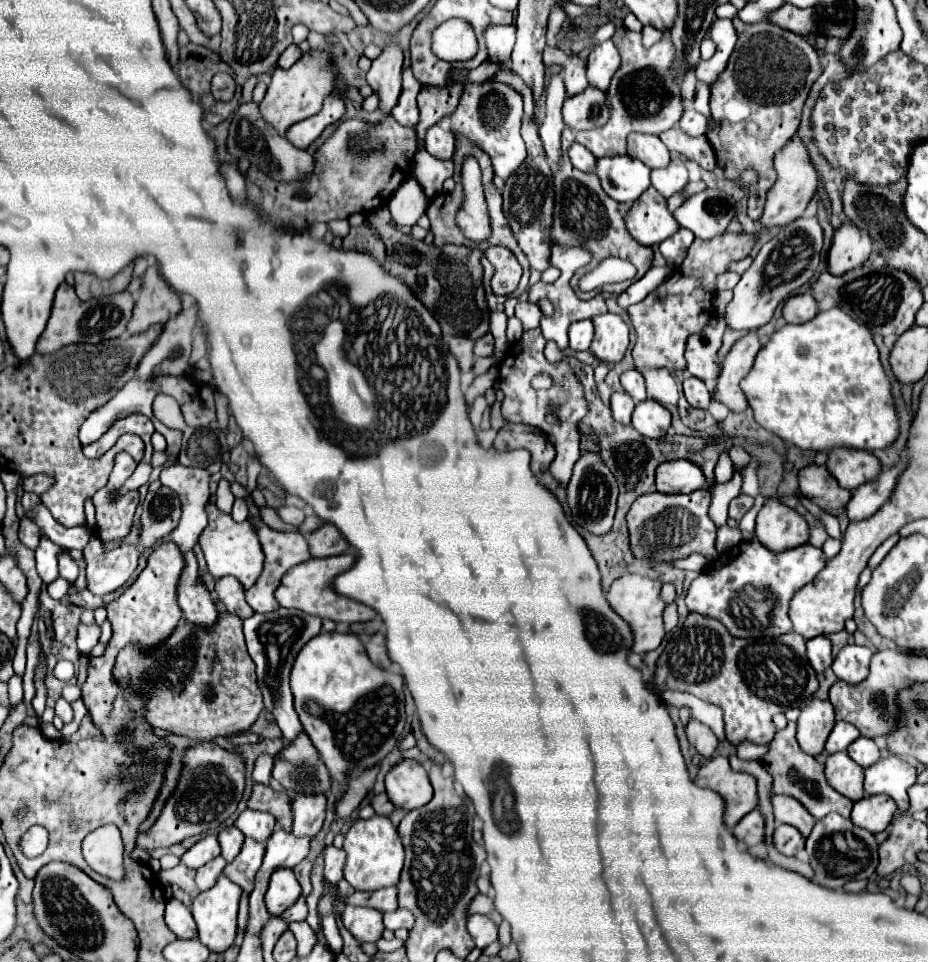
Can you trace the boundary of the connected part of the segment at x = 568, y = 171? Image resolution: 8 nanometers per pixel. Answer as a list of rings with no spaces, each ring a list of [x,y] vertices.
[[[566,128],[562,130],[562,164],[560,164],[558,172],[554,174],[554,222],[552,222],[552,228],[550,228],[550,240],[554,244],[558,244],[558,246],[566,246],[566,248],[580,246],[580,248],[590,250],[590,254],[592,254],[590,264],[584,266],[582,270],[578,270],[570,280],[572,290],[584,300],[592,298],[594,294],[600,294],[600,290],[594,290],[594,292],[580,292],[578,290],[578,280],[586,272],[590,272],[600,260],[604,260],[608,256],[618,256],[618,258],[630,260],[638,268],[636,279],[624,283],[608,284],[606,288],[602,288],[602,292],[616,292],[619,295],[620,292],[624,292],[631,284],[642,278],[650,270],[652,256],[654,256],[652,248],[638,244],[630,236],[630,232],[628,232],[628,228],[624,224],[624,216],[630,210],[630,206],[608,198],[608,194],[604,194],[604,190],[600,186],[600,178],[596,174],[584,174],[584,172],[576,170],[572,166],[572,162],[568,160],[568,148],[572,144],[568,144],[564,148],[564,134],[566,134]]]

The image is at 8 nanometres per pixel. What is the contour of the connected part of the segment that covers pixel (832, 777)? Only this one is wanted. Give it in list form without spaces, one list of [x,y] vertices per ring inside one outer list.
[[[846,752],[828,756],[824,766],[826,766],[824,770],[826,780],[836,792],[844,794],[854,802],[864,796],[864,772],[848,758]]]

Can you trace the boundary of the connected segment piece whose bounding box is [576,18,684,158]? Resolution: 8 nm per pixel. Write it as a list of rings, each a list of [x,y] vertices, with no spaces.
[[[614,18],[612,22],[616,26],[612,42],[622,56],[622,66],[616,70],[612,84],[606,92],[608,106],[610,106],[610,120],[602,128],[576,134],[576,140],[580,144],[584,144],[596,158],[624,156],[626,138],[630,132],[662,134],[662,132],[674,128],[674,124],[678,124],[678,120],[684,112],[680,86],[674,82],[674,78],[670,74],[670,66],[672,66],[672,58],[674,58],[674,46],[672,46],[670,38],[662,38],[652,48],[644,48],[640,32],[628,30],[620,18]]]

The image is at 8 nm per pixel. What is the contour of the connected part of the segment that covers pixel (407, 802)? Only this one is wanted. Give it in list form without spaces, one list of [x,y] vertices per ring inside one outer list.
[[[404,760],[386,774],[386,794],[396,808],[414,810],[432,800],[426,770],[416,760]]]

